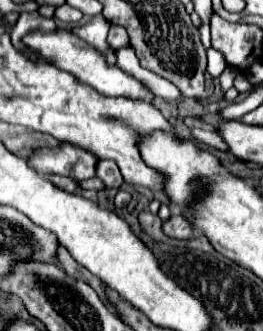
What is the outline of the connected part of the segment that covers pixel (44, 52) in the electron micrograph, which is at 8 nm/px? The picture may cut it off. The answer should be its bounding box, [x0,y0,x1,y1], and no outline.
[22,29,154,103]

